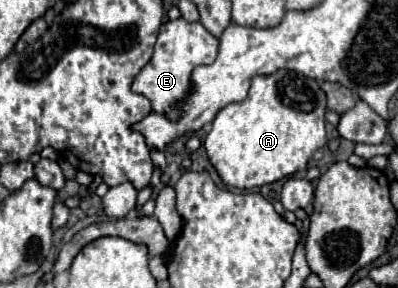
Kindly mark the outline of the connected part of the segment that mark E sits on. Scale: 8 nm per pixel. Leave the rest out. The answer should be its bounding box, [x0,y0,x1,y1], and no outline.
[133,17,219,119]

